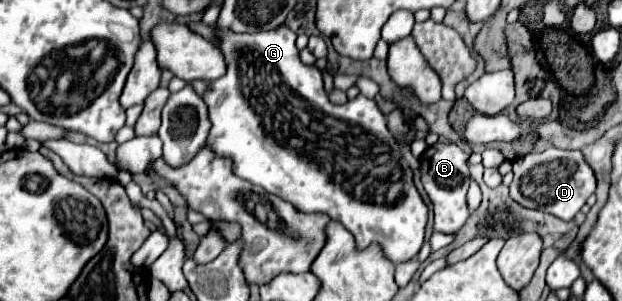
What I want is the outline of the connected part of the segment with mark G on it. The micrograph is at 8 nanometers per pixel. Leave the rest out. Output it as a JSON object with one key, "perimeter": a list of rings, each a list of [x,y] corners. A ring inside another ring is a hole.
{"perimeter":[[[280,25],[278,29],[272,29],[268,33],[234,33],[234,31],[222,31],[216,27],[216,45],[222,51],[228,71],[226,75],[222,75],[222,79],[214,79],[208,83],[208,89],[204,91],[202,99],[208,105],[208,115],[210,115],[210,135],[206,139],[206,145],[218,155],[218,157],[228,157],[232,159],[232,171],[234,175],[238,175],[240,179],[246,179],[254,185],[264,187],[268,193],[282,197],[284,201],[290,201],[298,211],[302,213],[326,213],[330,219],[342,223],[356,239],[356,247],[364,249],[372,243],[382,245],[386,257],[392,263],[402,263],[408,261],[412,257],[416,257],[416,253],[420,251],[422,243],[424,243],[424,227],[428,223],[428,207],[422,201],[414,181],[412,181],[412,169],[408,167],[408,163],[402,157],[400,145],[396,143],[394,135],[386,129],[386,117],[384,113],[378,109],[374,99],[368,99],[364,95],[358,95],[356,99],[344,103],[344,105],[334,105],[328,99],[328,93],[324,89],[322,83],[322,73],[316,65],[304,65],[300,61],[298,49],[296,49],[296,33],[292,29],[288,29],[286,25]]]}

